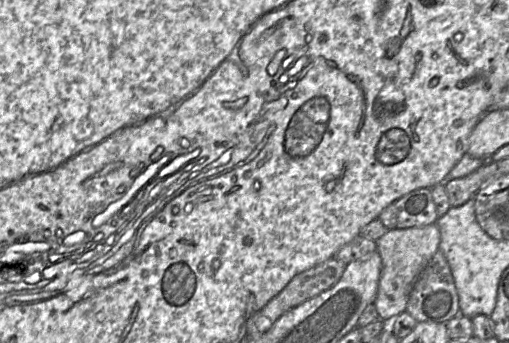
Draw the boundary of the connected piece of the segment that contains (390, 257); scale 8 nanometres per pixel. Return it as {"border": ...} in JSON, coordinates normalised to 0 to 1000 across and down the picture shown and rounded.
{"border":[[[859,650],[831,662],[798,668],[762,668],[756,685],[739,703],[741,732],[750,752],[743,848],[735,886],[743,924],[760,942],[798,907],[798,892],[811,834],[825,796],[862,726],[866,700]]]}

